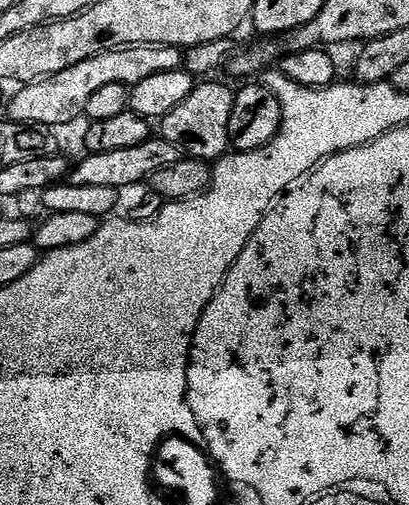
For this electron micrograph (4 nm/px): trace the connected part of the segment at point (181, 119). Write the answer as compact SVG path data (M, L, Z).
M208 79L197 84L195 89L170 111L170 115L159 118L158 133L190 157L200 157L203 161L215 163L229 152L230 111L234 111L236 98L233 86L223 85L220 79Z

